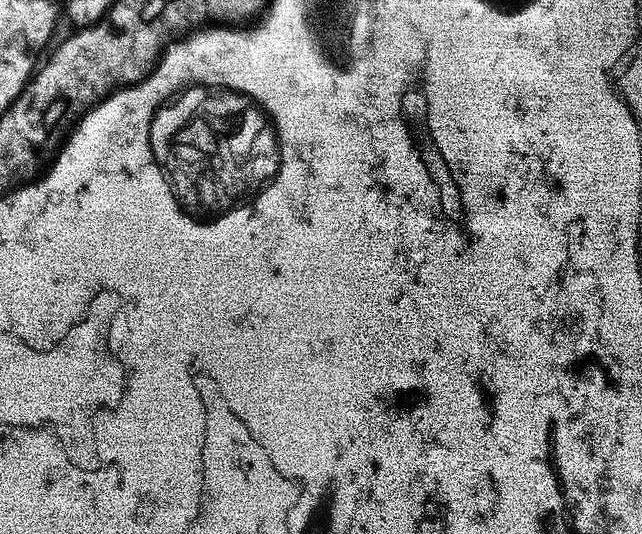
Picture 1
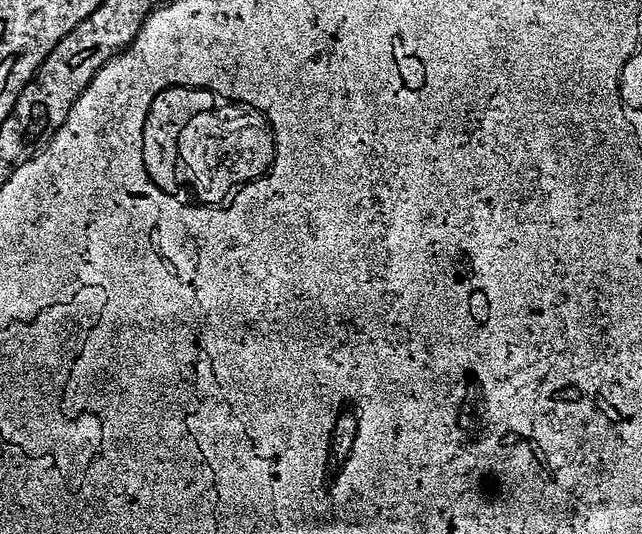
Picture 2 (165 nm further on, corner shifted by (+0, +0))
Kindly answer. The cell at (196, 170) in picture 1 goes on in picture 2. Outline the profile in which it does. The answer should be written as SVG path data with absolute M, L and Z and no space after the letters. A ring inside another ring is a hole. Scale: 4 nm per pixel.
M224 108L224 112L212 112L212 116L196 116L196 144L200 148L192 148L192 136L188 136L188 148L180 148L180 152L184 152L184 172L196 184L200 200L220 200L224 192L232 192L232 184L256 176L272 160L272 136L268 136L264 120L256 112L240 112L240 108Z

